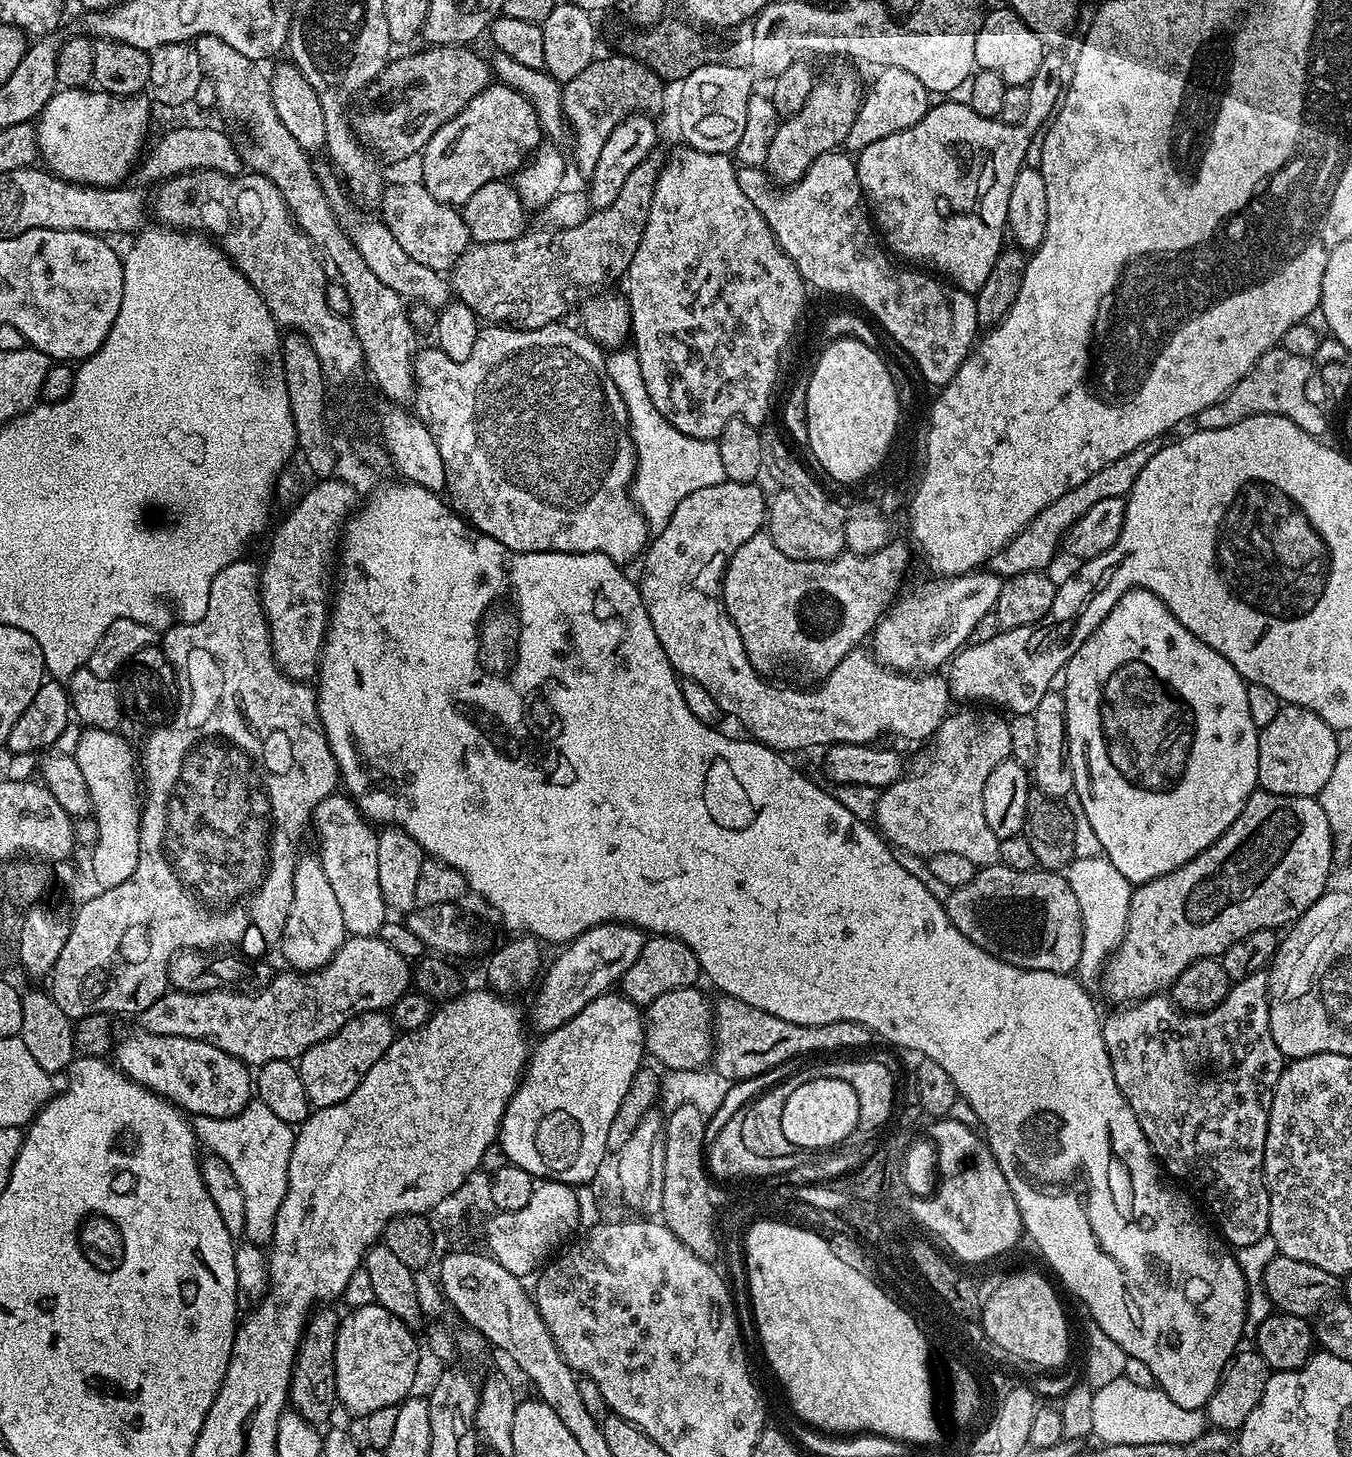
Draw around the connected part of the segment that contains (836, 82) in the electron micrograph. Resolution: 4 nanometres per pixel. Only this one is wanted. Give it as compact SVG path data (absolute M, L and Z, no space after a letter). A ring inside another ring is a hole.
M836 68L825 80L817 79L802 110L792 117L781 119L778 134L770 141L770 154L766 154L766 171L780 186L791 186L810 169L811 163L824 152L837 151L843 145L850 126L860 109L865 85L852 68Z

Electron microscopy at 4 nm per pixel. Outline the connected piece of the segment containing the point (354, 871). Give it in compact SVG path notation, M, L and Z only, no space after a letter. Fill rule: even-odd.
M335 792L320 800L313 812L314 828L321 838L318 855L341 907L345 931L354 936L377 935L386 923L388 907L378 881L378 834L360 813L351 797Z

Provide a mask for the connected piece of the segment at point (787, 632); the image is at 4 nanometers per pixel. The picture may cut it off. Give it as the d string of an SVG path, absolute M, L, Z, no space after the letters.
M767 531L756 532L750 542L742 542L742 546L734 550L724 572L722 595L724 609L734 626L738 626L738 634L742 634L742 646L746 646L746 654L756 671L768 674L771 668L779 664L797 664L802 671L820 676L816 678L828 677L834 666L838 666L838 662L850 654L850 650L861 647L869 639L881 616L897 599L901 591L900 583L912 560L908 553L909 545L905 544L896 538L882 550L865 556L856 556L845 550L833 560L795 560L786 558L786 554L774 546Z

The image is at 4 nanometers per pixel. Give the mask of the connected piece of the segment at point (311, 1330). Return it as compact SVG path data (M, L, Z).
M332 1306L317 1307L308 1317L308 1324L304 1327L300 1344L296 1348L296 1361L292 1367L290 1404L301 1418L315 1426L327 1425L332 1411L337 1411L338 1408L334 1346L338 1338L341 1319L341 1313L336 1313Z

